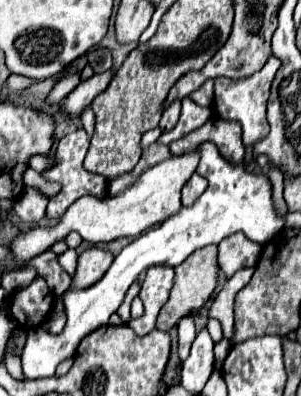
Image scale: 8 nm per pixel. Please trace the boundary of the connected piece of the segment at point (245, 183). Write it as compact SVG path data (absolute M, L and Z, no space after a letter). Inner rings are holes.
M201 144L199 146L201 160L197 166L197 174L207 178L209 186L207 190L195 200L193 206L181 208L175 216L167 218L161 226L151 228L143 232L137 240L133 240L129 246L121 250L119 256L115 256L111 268L105 272L105 276L95 282L93 286L85 290L69 290L61 296L65 312L67 312L67 324L65 330L57 336L43 332L43 328L29 330L29 338L21 356L23 362L23 374L29 380L35 378L47 378L55 374L55 366L63 362L65 358L71 358L79 346L79 342L91 334L93 330L105 326L109 322L109 316L117 312L121 306L129 286L137 280L137 276L151 268L153 264L159 266L177 266L181 264L189 254L193 254L197 248L203 248L207 244L219 244L223 238L235 232L243 232L249 240L257 244L269 242L283 226L285 216L277 214L273 204L273 186L267 178L267 174L255 174L245 168L245 164L231 164L227 162L219 152L215 144Z

